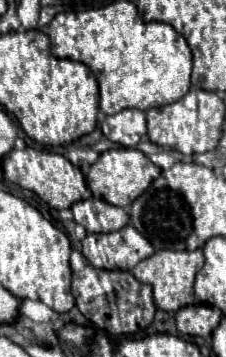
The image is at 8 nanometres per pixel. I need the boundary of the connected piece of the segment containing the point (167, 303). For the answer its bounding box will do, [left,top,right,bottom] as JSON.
[134,250,204,312]

